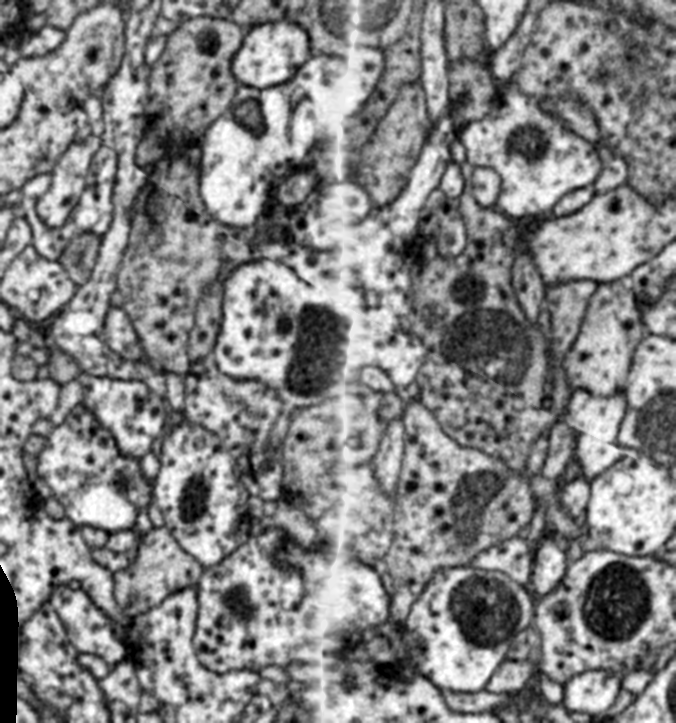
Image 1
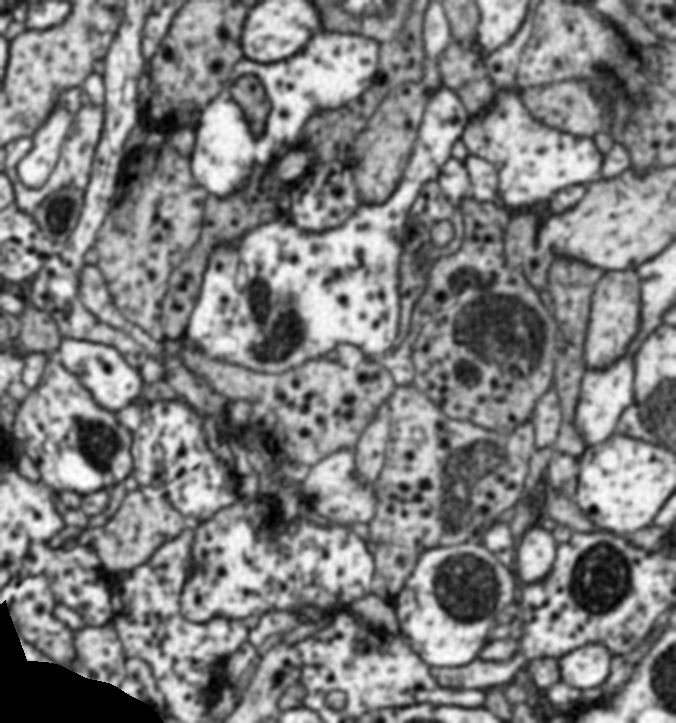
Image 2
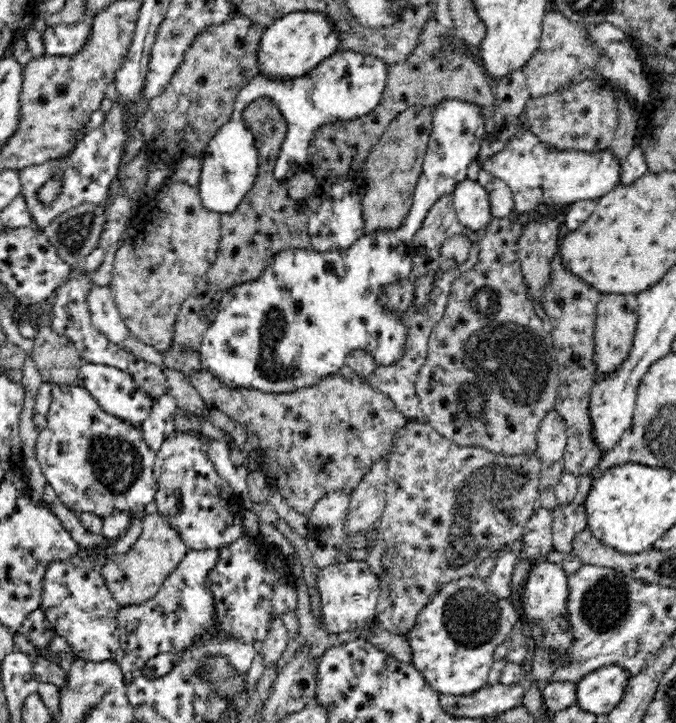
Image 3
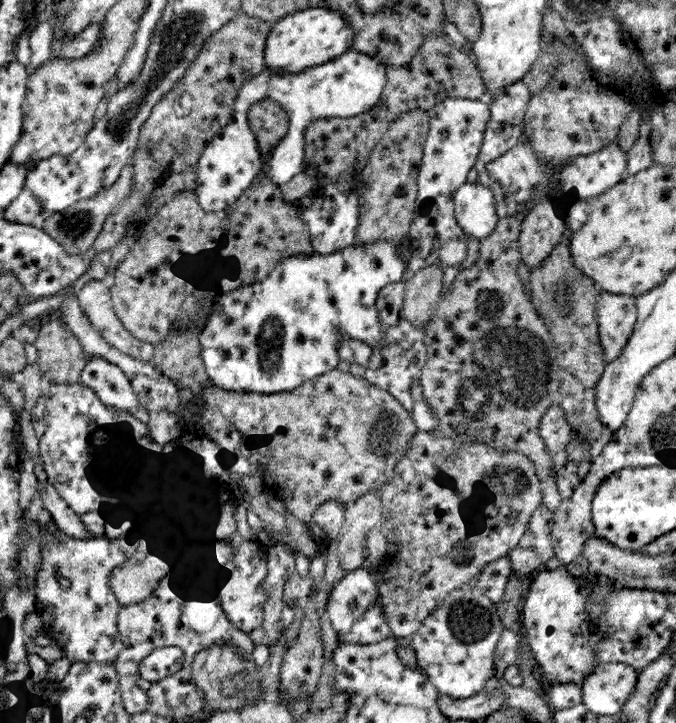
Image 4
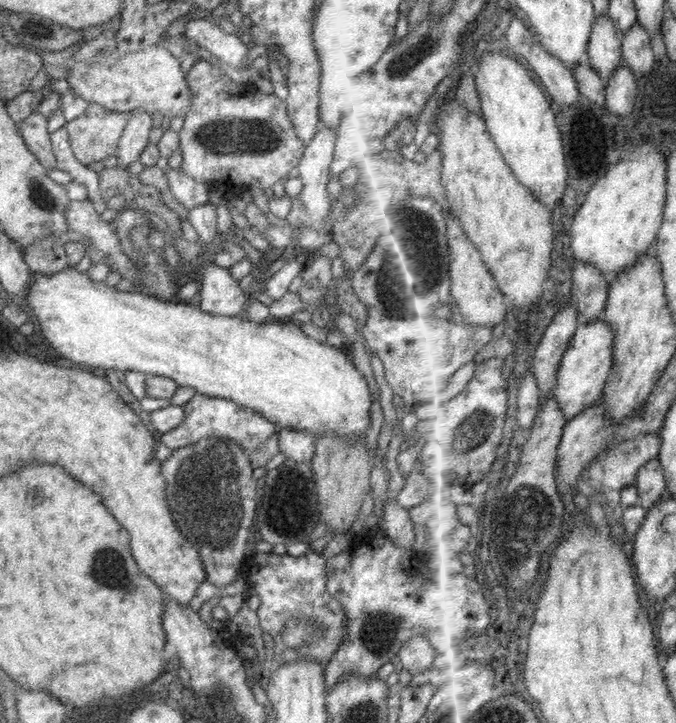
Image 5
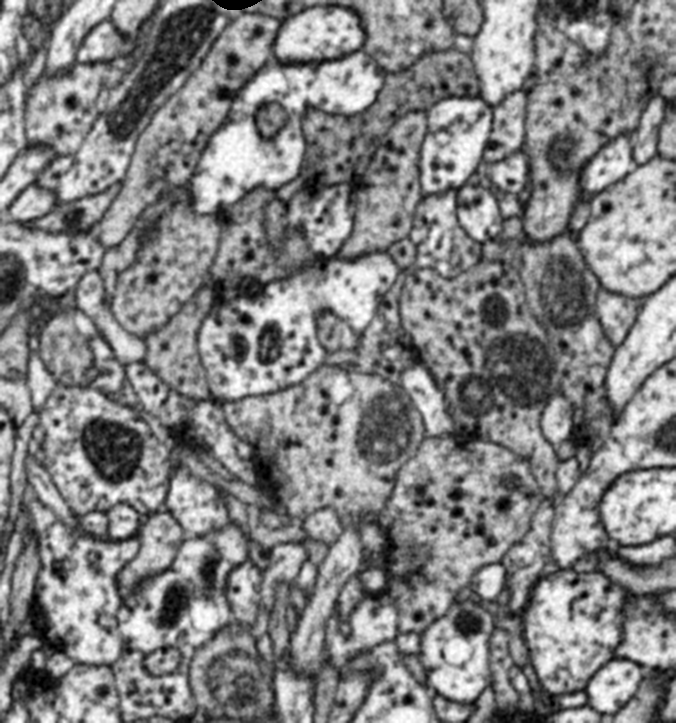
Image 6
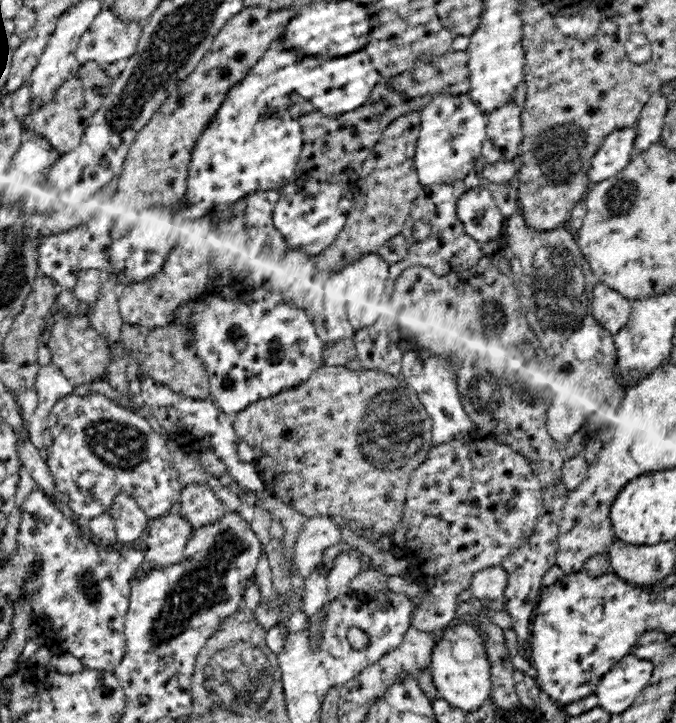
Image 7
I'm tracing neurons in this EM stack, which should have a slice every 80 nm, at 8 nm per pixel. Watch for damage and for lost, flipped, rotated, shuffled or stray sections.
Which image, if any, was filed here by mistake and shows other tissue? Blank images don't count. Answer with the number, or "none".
5

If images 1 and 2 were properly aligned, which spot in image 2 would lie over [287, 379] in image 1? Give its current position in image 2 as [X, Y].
[263, 346]

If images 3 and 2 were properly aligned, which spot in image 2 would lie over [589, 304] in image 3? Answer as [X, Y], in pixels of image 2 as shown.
[589, 279]

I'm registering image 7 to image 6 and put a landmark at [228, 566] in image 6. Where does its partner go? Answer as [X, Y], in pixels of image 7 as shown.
[233, 568]

